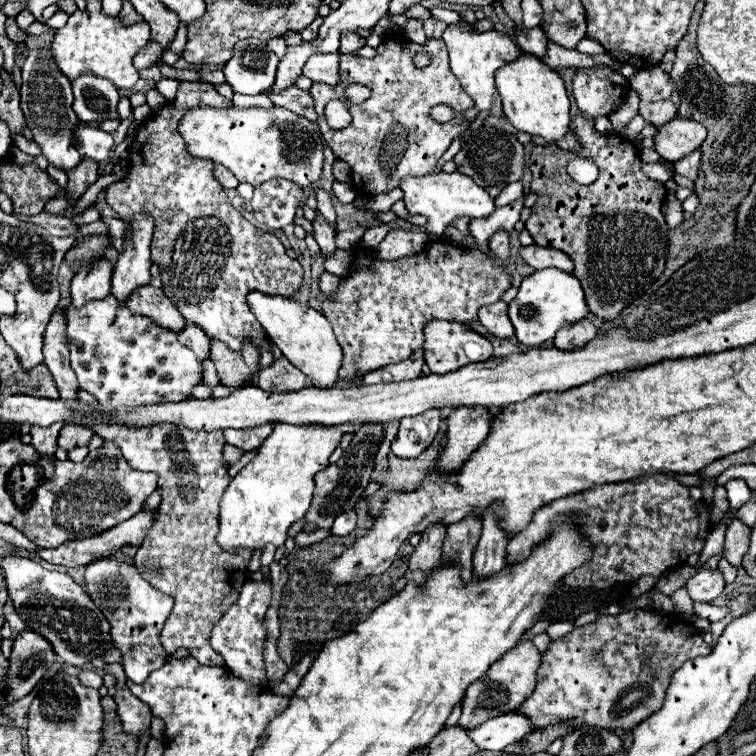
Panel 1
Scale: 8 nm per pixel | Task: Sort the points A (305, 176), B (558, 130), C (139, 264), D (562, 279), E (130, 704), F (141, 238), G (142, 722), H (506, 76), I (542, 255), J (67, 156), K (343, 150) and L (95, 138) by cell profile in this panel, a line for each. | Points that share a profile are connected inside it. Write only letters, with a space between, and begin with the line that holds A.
A
B H
C F
D
E G
I
J
K
L

